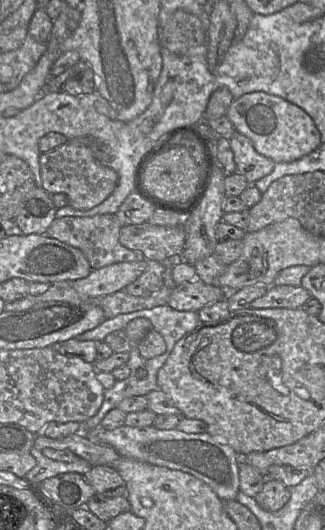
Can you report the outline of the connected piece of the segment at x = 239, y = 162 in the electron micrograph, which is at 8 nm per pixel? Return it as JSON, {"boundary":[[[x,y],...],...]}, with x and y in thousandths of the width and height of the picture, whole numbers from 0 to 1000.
{"boundary":[[[723,245],[705,264],[720,289],[726,325],[754,332],[769,347],[840,323],[849,306],[791,287],[763,258]]]}

